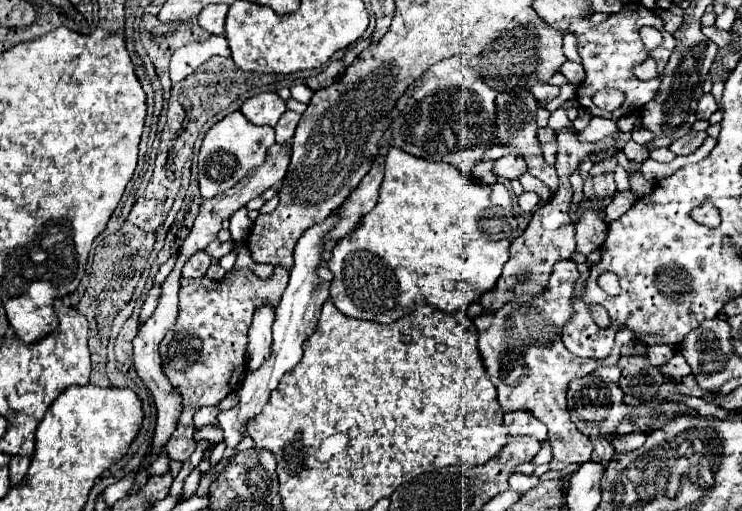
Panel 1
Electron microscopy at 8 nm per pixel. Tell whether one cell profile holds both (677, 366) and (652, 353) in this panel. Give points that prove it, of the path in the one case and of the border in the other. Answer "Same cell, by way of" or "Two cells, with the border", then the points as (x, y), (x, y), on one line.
Two cells, with the border (658, 367), (660, 365), (666, 364), (669, 360), (671, 360), (671, 358), (674, 356), (675, 349)

